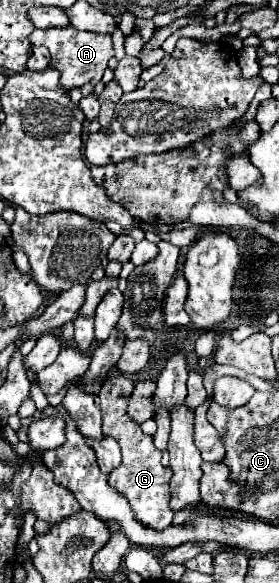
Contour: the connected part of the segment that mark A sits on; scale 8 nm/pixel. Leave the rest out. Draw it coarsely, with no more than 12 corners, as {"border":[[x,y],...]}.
{"border":[[33,30],[69,90],[97,84],[113,56],[111,36]]}

